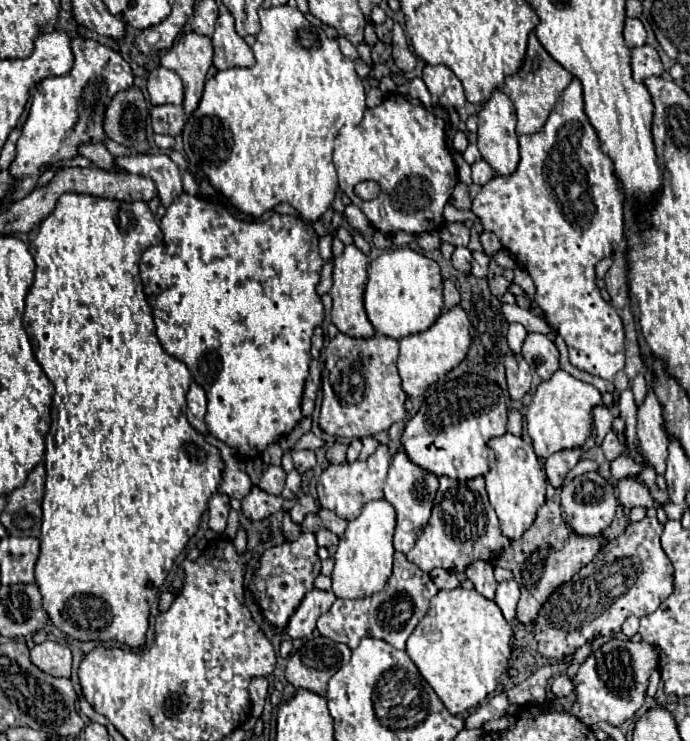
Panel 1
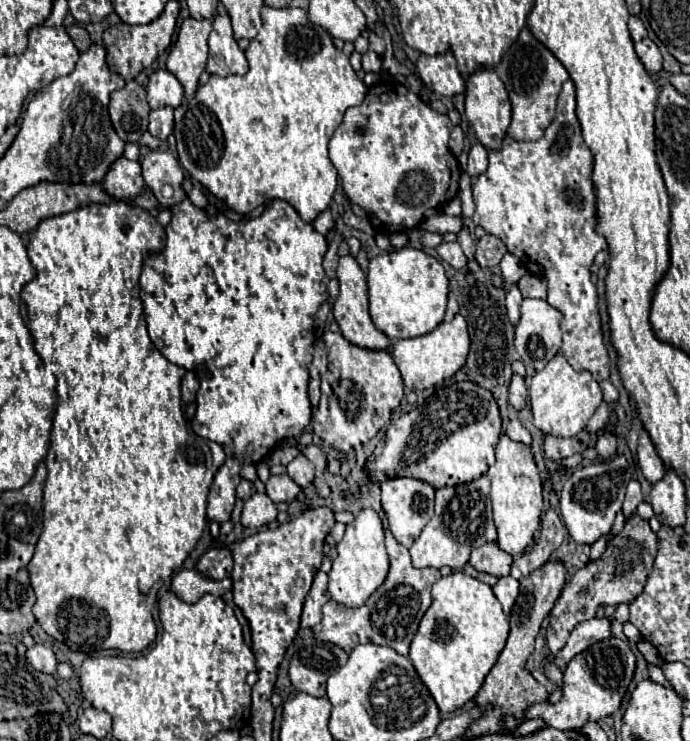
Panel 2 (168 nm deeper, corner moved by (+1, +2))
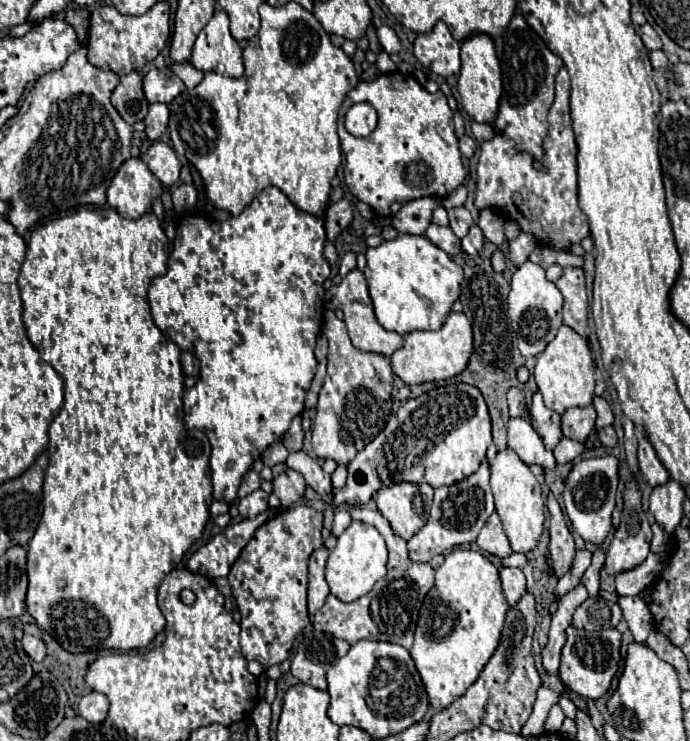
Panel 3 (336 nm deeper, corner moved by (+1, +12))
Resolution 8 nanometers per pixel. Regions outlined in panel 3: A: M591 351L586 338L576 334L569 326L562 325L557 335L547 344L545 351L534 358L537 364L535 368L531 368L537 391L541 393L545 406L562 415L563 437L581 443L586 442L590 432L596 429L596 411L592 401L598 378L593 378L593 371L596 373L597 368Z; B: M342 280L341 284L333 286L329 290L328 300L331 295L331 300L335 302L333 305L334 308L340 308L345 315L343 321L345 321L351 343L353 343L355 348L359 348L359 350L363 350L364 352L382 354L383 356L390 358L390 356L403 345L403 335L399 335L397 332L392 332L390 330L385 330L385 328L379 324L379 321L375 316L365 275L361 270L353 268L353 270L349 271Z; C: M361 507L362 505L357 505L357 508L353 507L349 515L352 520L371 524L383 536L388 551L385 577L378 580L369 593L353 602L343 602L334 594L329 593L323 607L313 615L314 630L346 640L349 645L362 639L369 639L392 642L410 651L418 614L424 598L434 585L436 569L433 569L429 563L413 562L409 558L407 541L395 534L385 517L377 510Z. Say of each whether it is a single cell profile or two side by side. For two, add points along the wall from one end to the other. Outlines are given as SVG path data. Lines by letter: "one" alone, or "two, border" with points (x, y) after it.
A: two, border (591, 405), (571, 407), (561, 414)
B: one
C: one

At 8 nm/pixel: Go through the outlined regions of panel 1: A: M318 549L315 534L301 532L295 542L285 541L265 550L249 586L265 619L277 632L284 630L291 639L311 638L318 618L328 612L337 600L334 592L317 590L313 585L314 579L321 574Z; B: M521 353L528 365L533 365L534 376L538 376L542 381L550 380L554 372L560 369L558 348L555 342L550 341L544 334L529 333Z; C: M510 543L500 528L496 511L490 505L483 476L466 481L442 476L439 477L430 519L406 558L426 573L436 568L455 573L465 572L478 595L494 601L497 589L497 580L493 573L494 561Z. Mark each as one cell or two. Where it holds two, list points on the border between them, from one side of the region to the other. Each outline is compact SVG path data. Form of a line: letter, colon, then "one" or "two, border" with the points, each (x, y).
A: two, border (315, 587), (299, 602), (289, 616), (284, 629)
B: one
C: two, border (493, 562), (477, 559), (465, 571)

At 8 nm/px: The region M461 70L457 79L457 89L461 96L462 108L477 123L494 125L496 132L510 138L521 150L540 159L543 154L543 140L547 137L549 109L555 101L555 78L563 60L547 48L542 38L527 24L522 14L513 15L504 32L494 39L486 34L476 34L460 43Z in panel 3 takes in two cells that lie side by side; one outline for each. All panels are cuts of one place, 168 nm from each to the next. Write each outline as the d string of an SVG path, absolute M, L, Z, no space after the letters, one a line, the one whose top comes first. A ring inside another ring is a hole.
M519 12L513 15L504 32L496 36L493 42L502 71L502 95L494 129L513 140L521 150L540 159L543 140L549 128L549 109L555 101L555 78L559 69L564 67L563 60L547 48Z
M476 34L460 43L461 70L457 89L461 96L462 108L477 123L494 125L502 95L502 71L496 56L493 39L486 34Z

